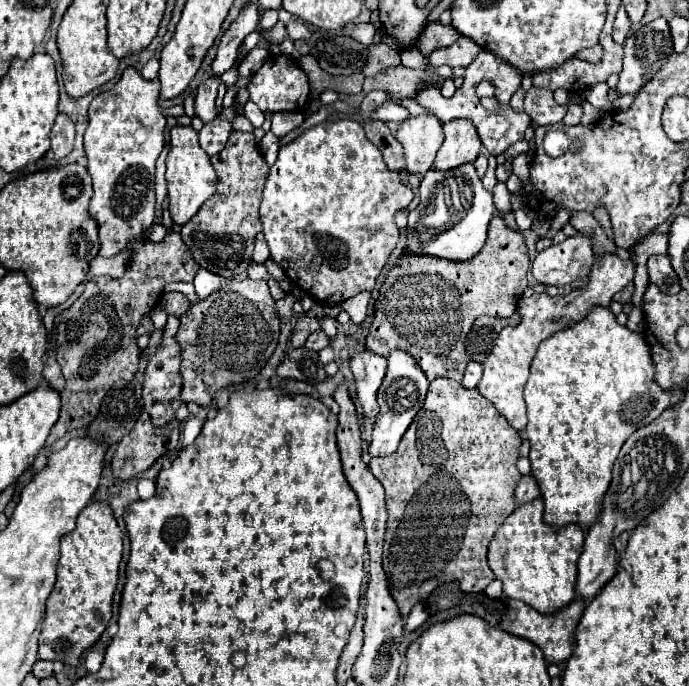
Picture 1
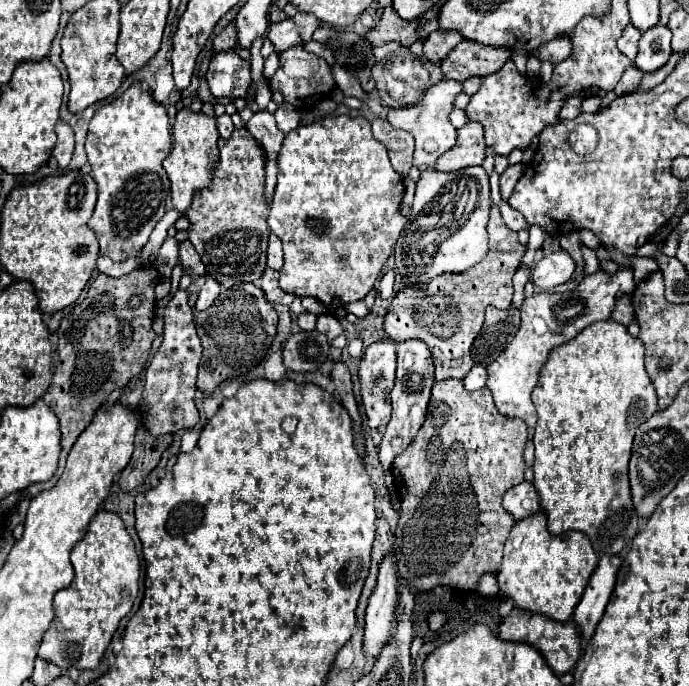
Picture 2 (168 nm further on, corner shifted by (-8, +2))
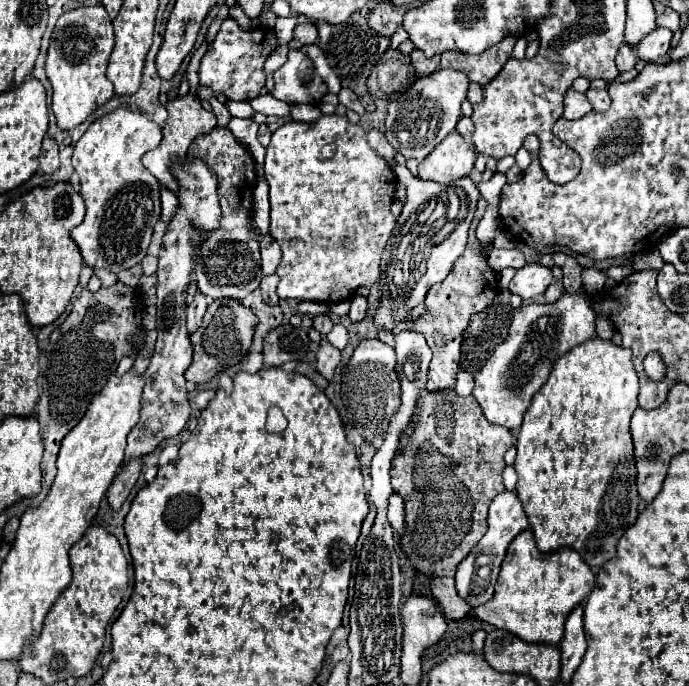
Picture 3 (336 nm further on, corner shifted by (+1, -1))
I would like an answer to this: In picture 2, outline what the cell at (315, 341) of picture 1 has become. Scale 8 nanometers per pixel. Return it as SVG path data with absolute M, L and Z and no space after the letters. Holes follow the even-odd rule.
M322 313L322 315L318 315L316 331L318 331L318 333L324 333L324 335L332 341L332 339L336 339L338 335L342 335L342 325L340 325L340 321L338 321L334 315Z

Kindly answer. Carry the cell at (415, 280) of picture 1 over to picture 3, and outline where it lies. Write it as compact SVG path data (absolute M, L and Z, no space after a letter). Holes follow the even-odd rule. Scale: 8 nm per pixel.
M481 198L477 202L475 216L473 216L473 222L469 228L467 248L465 248L463 256L459 256L459 260L455 262L455 268L449 272L449 276L429 290L429 294L425 298L427 314L417 318L409 326L411 330L415 328L417 332L421 332L425 336L429 348L433 350L433 358L429 364L429 378L427 378L427 390L429 392L437 392L437 390L445 390L445 388L455 386L455 376L459 370L459 352L461 352L463 330L467 328L471 314L485 310L497 294L497 274L489 268L485 248L475 238L475 228L479 224L479 220L483 218L485 208L487 208L487 202Z

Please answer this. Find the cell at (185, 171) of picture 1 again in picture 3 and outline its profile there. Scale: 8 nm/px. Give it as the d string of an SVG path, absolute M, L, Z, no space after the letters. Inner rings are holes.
M193 94L175 96L173 100L167 102L165 110L167 110L167 120L165 120L165 124L163 124L163 140L161 140L161 144L159 144L157 148L149 150L149 152L143 156L143 166L147 166L147 170L153 172L153 176L155 176L163 186L167 186L171 192L175 192L175 190L179 188L179 184L177 184L175 176L173 176L171 170L169 170L171 156L173 156L173 154L185 156L189 144L191 144L199 134L211 132L211 128L215 128L217 122L215 122L215 114L213 114L213 112L207 112L207 110L201 106L201 102L197 100L197 96L193 96Z

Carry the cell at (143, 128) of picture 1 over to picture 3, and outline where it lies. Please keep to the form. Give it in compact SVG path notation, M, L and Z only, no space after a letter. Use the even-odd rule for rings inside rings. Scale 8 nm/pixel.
M117 108L115 112L95 120L87 132L79 138L73 150L73 168L79 174L81 190L79 194L85 200L85 220L83 224L75 226L71 230L71 238L75 240L83 260L89 266L95 268L107 268L115 274L119 274L125 268L137 266L151 244L153 226L161 218L161 200L159 200L159 182L157 178L147 172L147 168L141 164L141 156L153 148L157 148L161 142L161 126L151 122L143 112L131 112L129 108Z

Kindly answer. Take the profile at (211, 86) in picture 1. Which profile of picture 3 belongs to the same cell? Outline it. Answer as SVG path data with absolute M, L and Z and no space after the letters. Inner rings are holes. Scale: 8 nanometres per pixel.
M231 16L223 20L215 40L201 58L199 82L209 86L215 94L225 94L227 100L253 100L265 86L265 60L277 48L277 36L273 28L261 26L255 30L243 30Z

